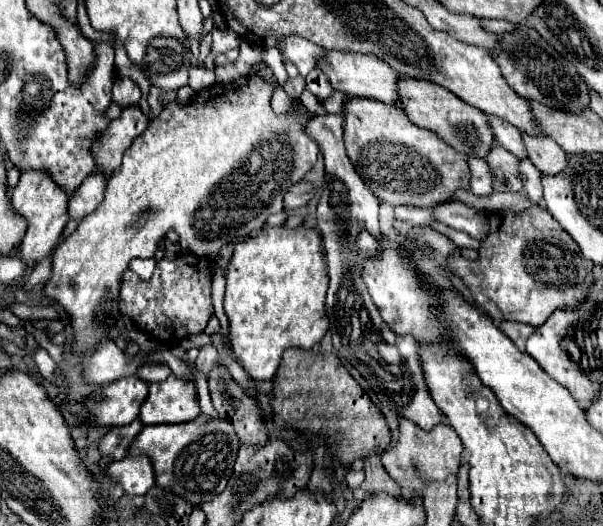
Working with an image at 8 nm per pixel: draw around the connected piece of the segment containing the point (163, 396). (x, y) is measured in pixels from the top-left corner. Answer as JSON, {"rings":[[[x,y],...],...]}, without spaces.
{"rings":[[[169,375],[167,381],[149,385],[149,395],[139,409],[143,425],[173,425],[193,421],[201,413],[191,383]]]}

